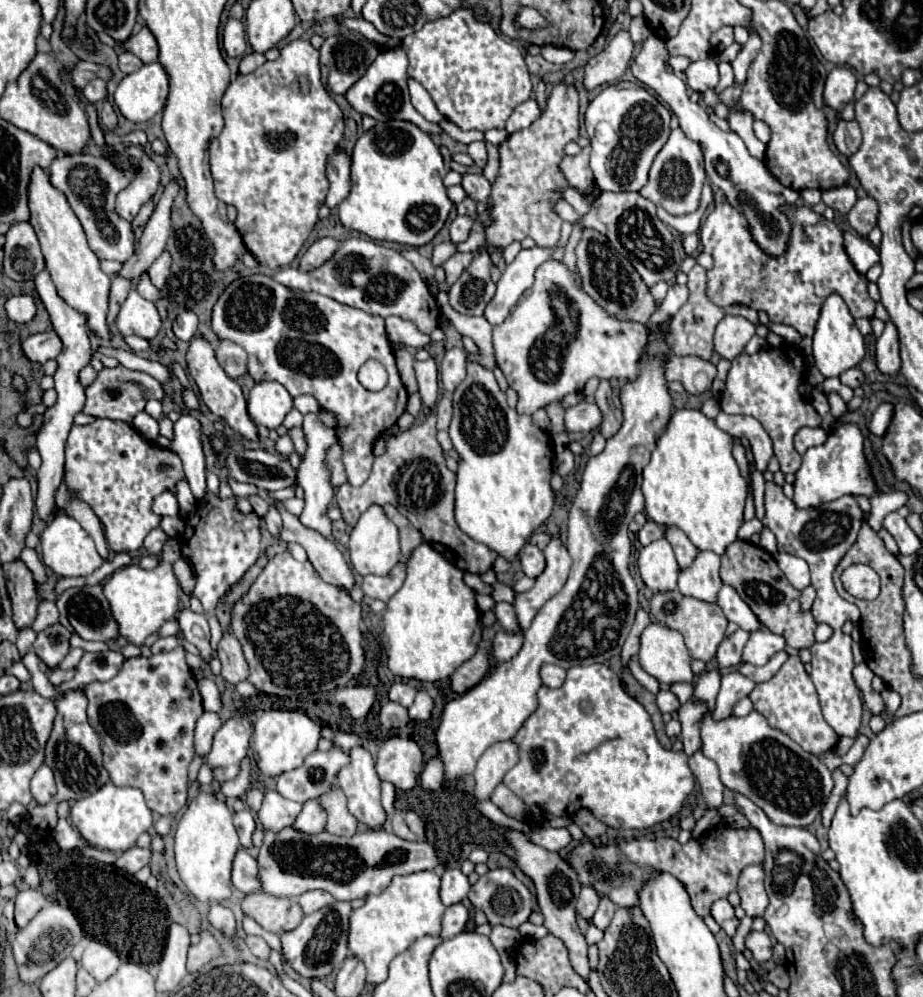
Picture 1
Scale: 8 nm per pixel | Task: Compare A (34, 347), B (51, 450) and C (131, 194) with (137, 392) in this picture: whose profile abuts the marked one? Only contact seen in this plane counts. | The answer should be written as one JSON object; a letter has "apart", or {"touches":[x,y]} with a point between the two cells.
{"A":"apart","B":{"touches":[85,398]},"C":"apart"}

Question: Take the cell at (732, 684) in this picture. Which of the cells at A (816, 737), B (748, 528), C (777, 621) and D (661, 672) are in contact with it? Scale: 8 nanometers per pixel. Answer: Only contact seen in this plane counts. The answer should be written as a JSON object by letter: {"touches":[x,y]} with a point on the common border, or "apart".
{"A":{"touches":[752,689]},"B":"apart","C":"apart","D":"apart"}

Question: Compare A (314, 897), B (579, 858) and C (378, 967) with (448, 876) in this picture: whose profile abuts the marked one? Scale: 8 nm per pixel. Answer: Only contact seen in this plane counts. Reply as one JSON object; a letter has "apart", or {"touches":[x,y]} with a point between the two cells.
{"A":"apart","B":"apart","C":{"touches":[439,890]}}

